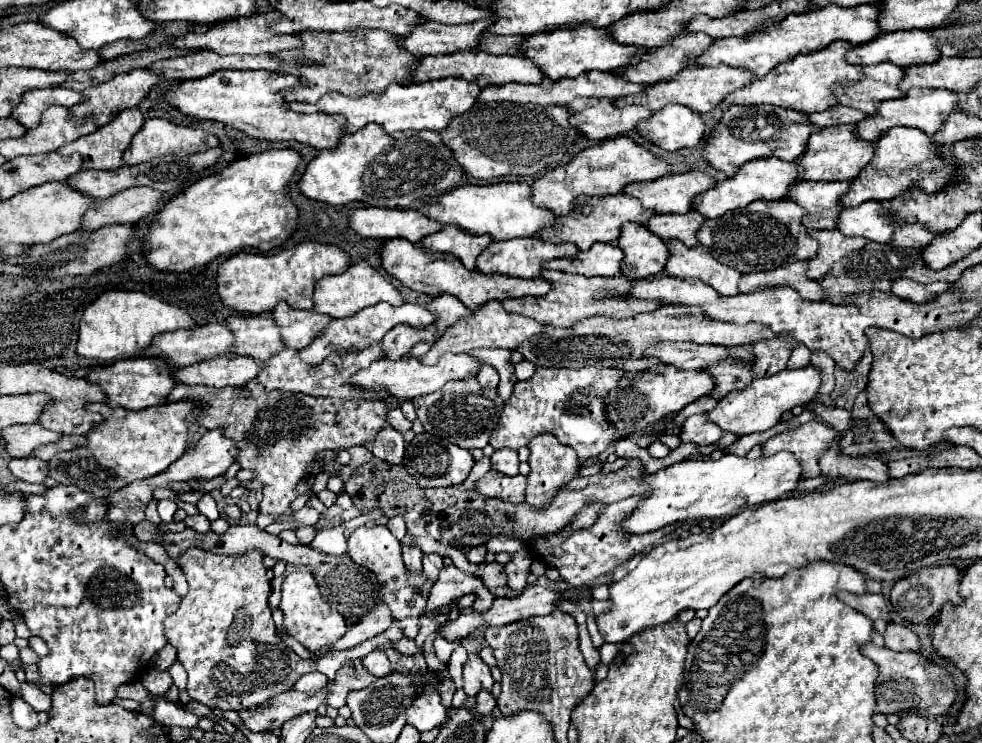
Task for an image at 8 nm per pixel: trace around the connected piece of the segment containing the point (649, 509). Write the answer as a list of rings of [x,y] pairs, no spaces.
[[[788,451],[758,459],[738,457],[730,453],[718,461],[688,459],[682,463],[674,463],[654,475],[648,475],[644,479],[644,483],[650,485],[646,499],[628,519],[624,519],[620,527],[626,533],[648,533],[680,519],[730,517],[746,507],[758,507],[766,501],[774,501],[786,493],[796,491],[800,479],[802,465]]]

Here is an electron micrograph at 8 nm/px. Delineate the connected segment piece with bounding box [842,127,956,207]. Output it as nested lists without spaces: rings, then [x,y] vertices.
[[[892,127],[888,133],[884,133],[876,141],[872,161],[868,163],[868,167],[864,167],[864,171],[860,171],[856,179],[852,179],[848,193],[842,197],[842,203],[844,207],[856,207],[870,199],[874,201],[894,199],[896,195],[902,195],[904,191],[908,191],[908,187],[912,185],[928,193],[934,193],[940,187],[946,187],[948,183],[952,183],[952,179],[956,179],[954,167],[940,157],[936,145],[930,141],[928,135],[908,127]]]

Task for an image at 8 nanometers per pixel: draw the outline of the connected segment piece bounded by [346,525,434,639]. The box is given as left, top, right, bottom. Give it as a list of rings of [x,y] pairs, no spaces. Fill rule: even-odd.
[[[372,525],[372,527],[358,527],[348,537],[348,557],[362,565],[364,569],[372,571],[376,575],[376,581],[380,584],[380,596],[378,603],[385,603],[392,611],[392,617],[400,621],[400,631],[408,639],[416,639],[420,623],[418,617],[426,611],[426,601],[432,589],[432,581],[422,571],[410,571],[402,561],[402,549],[400,541],[384,527],[384,525]],[[386,588],[386,589],[385,589]],[[384,592],[384,593],[383,593]]]

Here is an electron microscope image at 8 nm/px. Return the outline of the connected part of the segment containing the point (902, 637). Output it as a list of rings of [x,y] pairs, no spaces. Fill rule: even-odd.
[[[888,623],[884,631],[884,645],[892,651],[918,651],[918,637],[908,627]]]

